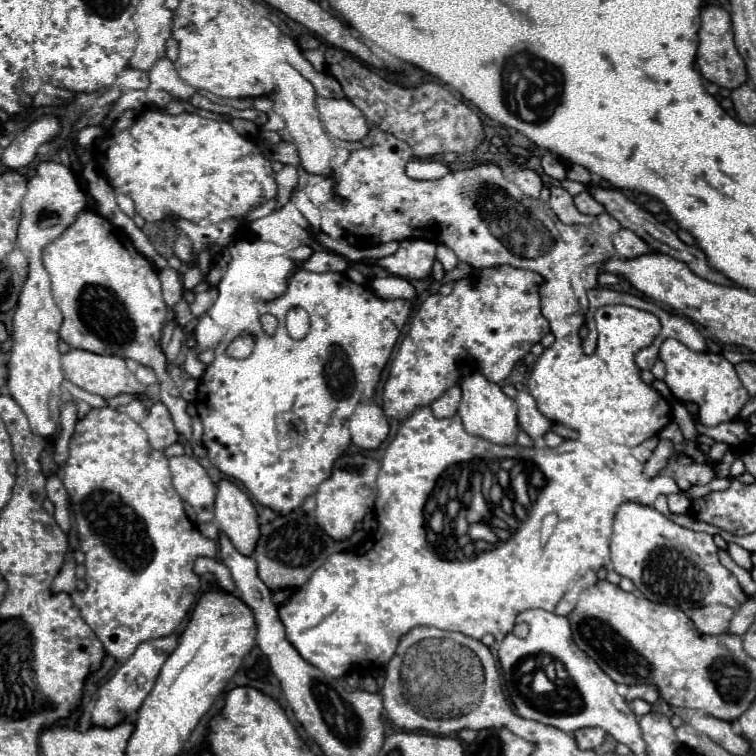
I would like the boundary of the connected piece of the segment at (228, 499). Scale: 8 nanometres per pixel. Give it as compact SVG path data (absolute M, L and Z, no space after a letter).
M221 480L217 484L215 522L243 556L251 556L255 552L259 540L255 506L243 490L227 480Z

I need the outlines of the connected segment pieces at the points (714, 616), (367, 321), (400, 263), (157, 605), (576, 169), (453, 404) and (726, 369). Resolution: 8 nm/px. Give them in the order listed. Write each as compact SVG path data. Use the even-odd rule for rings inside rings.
M705 606L689 610L687 616L701 634L723 634L729 626L733 610L727 606Z
M297 270L287 280L287 290L279 298L269 302L251 300L249 312L241 312L229 326L225 340L215 348L215 360L207 366L203 378L199 380L199 396L195 406L203 420L203 446L207 448L207 458L211 464L225 476L241 482L261 506L271 508L277 514L297 510L307 496L315 494L319 482L327 480L335 458L347 452L351 444L349 416L359 402L373 398L375 386L385 364L389 362L393 346L409 314L409 300L379 300L367 286L355 284L339 272L315 274ZM295 306L305 308L311 322L311 330L303 340L293 340L289 334L285 334L285 314ZM265 312L279 320L275 336L267 336L261 328L259 314ZM247 334L255 340L253 356L245 360L227 356L225 348L237 336Z
M403 240L399 250L377 260L361 260L365 266L381 266L393 276L407 280L423 280L431 274L435 262L435 244L429 240Z
M117 396L113 400L107 402L107 406L103 408L91 408L89 414L85 418L81 418L75 426L75 434L71 436L71 442L69 442L69 458L67 462L63 464L63 468L59 470L59 476L61 480L65 480L65 490L69 494L69 500L73 502L73 516L75 516L75 522L77 522L77 534L79 534L79 550L85 554L85 568L87 568L87 574L85 574L85 584L87 588L83 592L73 592L71 594L71 600L73 600L73 606L81 612L81 618L87 622L87 626L91 626L91 630L95 630L95 636L103 642L103 648L107 654L111 654L117 662L123 662L127 660L133 650L145 642L145 640L151 640L151 638L161 638L161 636L169 636L173 634L179 624L189 616L189 612L193 610L193 604L197 600L197 594L199 594L199 586L201 586L201 580L199 576L195 574L193 566L195 566L195 560L201 558L201 556L207 556L207 558L215 558L217 554L217 544L215 540L211 538L205 538L195 524L189 522L187 514L185 514L185 504L183 504L183 498L179 496L179 492L173 488L173 482L171 482L171 472L169 472L169 464L167 464L167 458L163 452L151 448L151 444L147 442L147 434L145 430L133 422L127 414L119 412L117 406L119 404L125 404L129 402L133 396Z
M573 164L573 166L567 168L567 178L575 180L575 182L583 182L583 184L591 182L591 174L583 166L577 166L577 164Z
M453 386L441 398L437 398L435 402L431 402L433 416L435 418L451 418L451 416L455 416L459 400L461 400L461 388L459 386Z
M667 338L661 344L659 358L665 362L665 372L667 372L663 382L669 386L669 390L679 402L685 402L685 404L693 402L699 406L697 422L703 426L717 426L717 424L735 420L741 408L749 400L749 394L743 388L741 380L737 378L733 364L727 362L721 354L693 352L687 346L683 346L679 340Z

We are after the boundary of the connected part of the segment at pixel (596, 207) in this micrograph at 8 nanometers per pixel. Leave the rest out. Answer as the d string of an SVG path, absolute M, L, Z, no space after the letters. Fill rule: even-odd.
M581 192L581 194L577 194L577 196L573 198L573 202L575 202L575 208L577 208L581 214L599 216L601 212L605 212L605 210L603 210L603 206L601 206L601 204L597 204L597 202L591 198L591 194L589 194L589 192Z

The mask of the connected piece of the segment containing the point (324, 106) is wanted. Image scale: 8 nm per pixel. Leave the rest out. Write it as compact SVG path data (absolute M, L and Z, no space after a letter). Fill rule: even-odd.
M317 98L317 112L323 122L323 128L339 140L359 142L369 134L365 116L347 98L341 100Z

